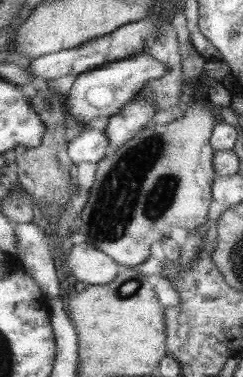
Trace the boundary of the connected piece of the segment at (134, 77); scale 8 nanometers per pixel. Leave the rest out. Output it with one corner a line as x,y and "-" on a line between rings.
145,51
134,56
109,62
97,69
80,73
66,93
66,115
74,116
84,127
101,117
110,118
121,112
131,102
140,89
151,79
161,79
167,75
167,66

